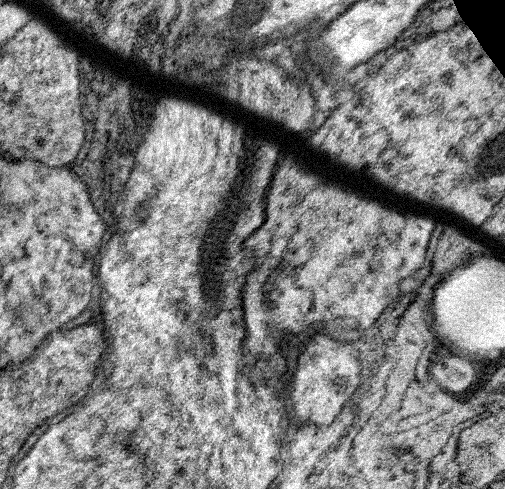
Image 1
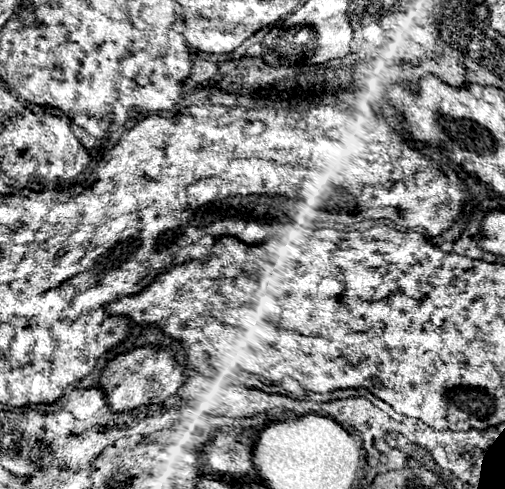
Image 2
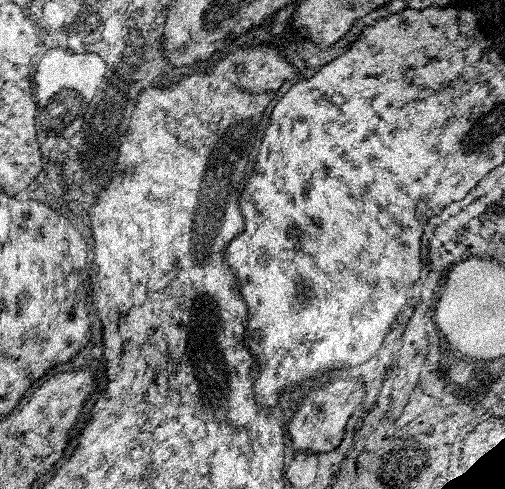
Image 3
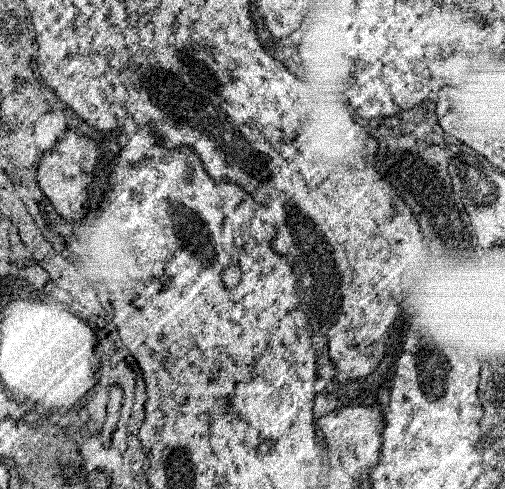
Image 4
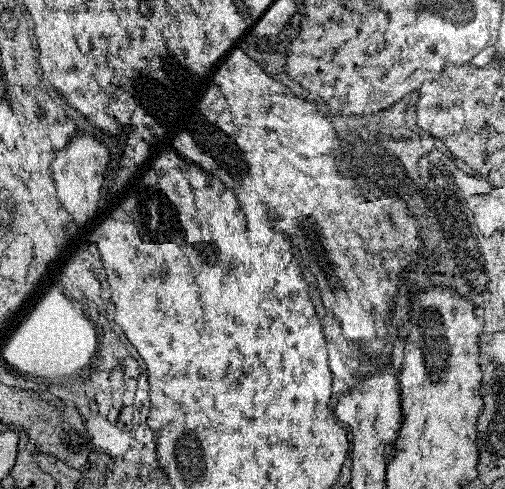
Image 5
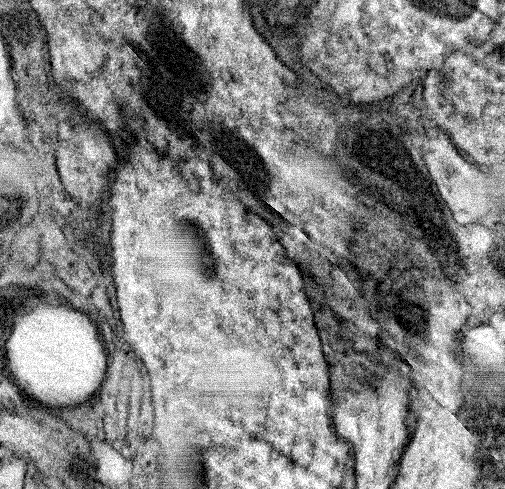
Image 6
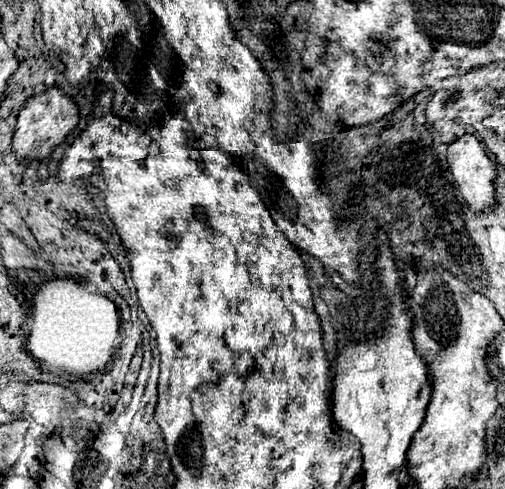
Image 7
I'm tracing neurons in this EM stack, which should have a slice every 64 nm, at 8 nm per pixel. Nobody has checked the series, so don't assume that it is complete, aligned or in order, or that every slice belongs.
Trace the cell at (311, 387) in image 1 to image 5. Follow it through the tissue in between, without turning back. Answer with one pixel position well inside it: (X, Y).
(80, 172)

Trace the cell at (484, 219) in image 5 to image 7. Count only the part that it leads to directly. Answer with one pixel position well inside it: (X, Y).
(477, 175)

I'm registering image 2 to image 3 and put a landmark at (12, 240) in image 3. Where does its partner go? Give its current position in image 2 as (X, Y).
(140, 36)

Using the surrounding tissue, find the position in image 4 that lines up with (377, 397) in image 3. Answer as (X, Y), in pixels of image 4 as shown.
(50, 232)

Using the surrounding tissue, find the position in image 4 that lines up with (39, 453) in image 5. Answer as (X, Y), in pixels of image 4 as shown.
(30, 483)

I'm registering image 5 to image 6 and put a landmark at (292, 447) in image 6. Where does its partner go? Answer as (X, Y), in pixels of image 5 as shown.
(292, 430)

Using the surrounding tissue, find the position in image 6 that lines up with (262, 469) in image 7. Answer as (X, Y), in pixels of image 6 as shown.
(263, 463)

